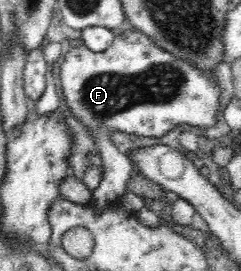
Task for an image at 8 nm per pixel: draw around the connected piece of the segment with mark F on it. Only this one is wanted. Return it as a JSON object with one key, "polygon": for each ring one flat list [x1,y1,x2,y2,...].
{"polygon":[[127,28,124,33,117,35,105,51,91,51,84,45,69,48,60,65,59,77,67,107,73,113,73,117,89,129,99,149,98,155,102,159,103,179,92,191,92,198,88,205,97,213,108,209,117,197,122,197,127,192,130,179,131,164,113,145,111,141,113,131,122,131,154,141,181,124,209,129,217,123,218,110,221,108,219,107,219,88,211,82,211,75,201,74,201,70,175,58,175,55,159,48,147,35,132,28]]}

